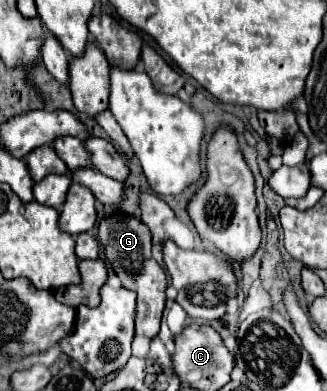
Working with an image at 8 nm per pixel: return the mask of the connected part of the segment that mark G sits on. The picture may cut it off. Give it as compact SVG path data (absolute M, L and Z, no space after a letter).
M112 215L100 221L98 227L98 241L104 247L106 259L114 267L116 275L120 277L122 285L130 291L138 293L138 307L136 307L136 335L146 335L154 339L160 331L160 317L166 303L166 275L152 257L152 239L148 227L134 217L128 221L124 215Z

